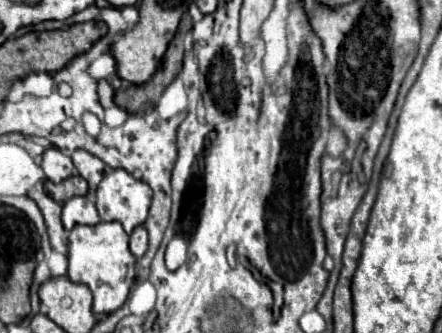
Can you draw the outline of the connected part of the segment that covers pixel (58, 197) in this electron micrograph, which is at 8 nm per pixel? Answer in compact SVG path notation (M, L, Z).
M74 174L74 176L70 176L70 178L66 178L66 180L58 182L58 184L46 180L46 182L44 182L44 188L46 188L46 192L48 192L56 202L62 204L62 202L70 200L72 196L84 196L84 194L88 192L88 182L86 182L80 174Z

